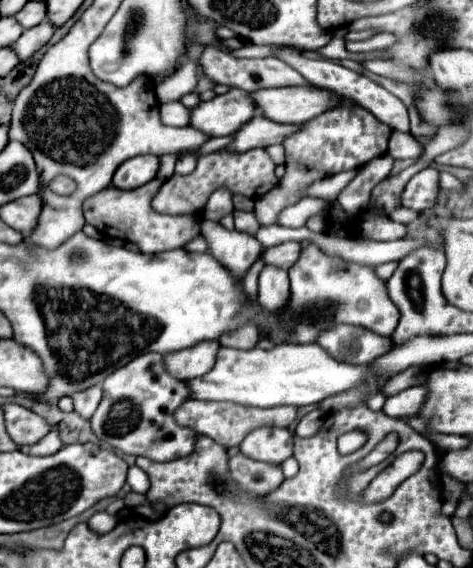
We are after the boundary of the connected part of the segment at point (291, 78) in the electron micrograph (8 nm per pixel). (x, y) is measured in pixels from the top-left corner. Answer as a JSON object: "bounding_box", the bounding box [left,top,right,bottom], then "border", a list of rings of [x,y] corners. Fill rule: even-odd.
{"bounding_box":[200,46,308,92],"border":[[[208,46],[200,58],[200,66],[206,72],[206,76],[210,80],[214,80],[216,84],[228,84],[232,88],[242,88],[246,92],[256,92],[262,88],[274,88],[274,86],[300,86],[300,84],[308,84],[300,72],[296,72],[292,66],[288,66],[284,60],[280,58],[254,58],[254,60],[246,60],[246,58],[236,58],[230,56],[230,52],[220,46]]]}

